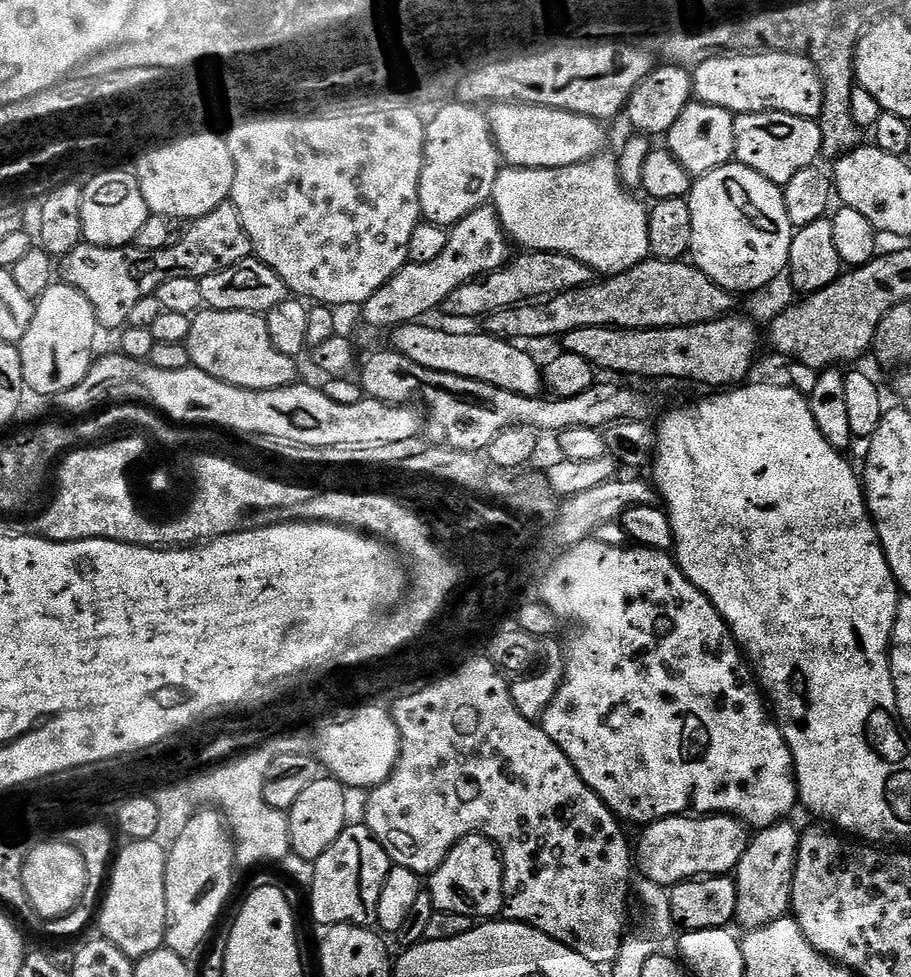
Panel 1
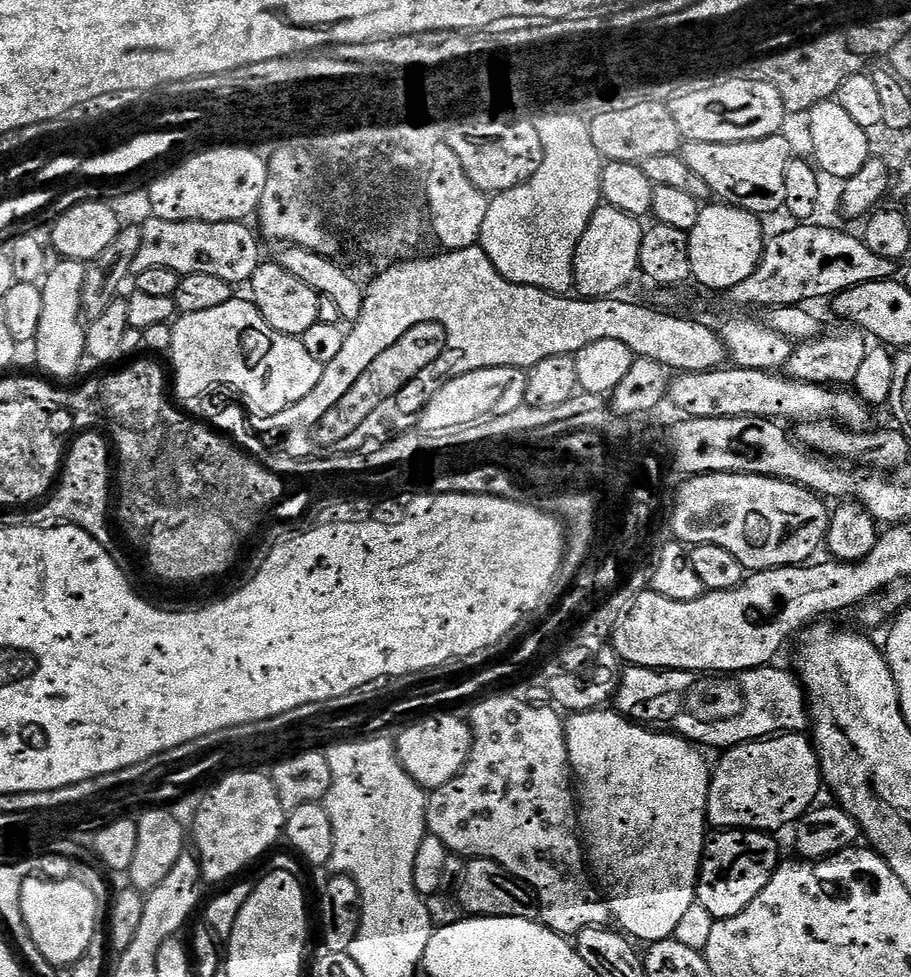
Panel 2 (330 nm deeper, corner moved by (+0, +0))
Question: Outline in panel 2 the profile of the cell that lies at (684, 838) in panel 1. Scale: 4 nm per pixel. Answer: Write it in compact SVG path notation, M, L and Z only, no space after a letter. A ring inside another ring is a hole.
M781 734L778 736L769 736L767 740L751 740L748 744L739 744L733 748L727 749L723 753L724 756L711 769L710 790L708 791L708 818L707 823L713 829L723 830L726 828L745 828L746 830L754 830L755 832L767 832L769 834L779 833L779 828L795 825L796 821L809 811L817 803L816 795L822 789L822 777L820 775L820 759L816 753L815 743L807 735L804 734Z

